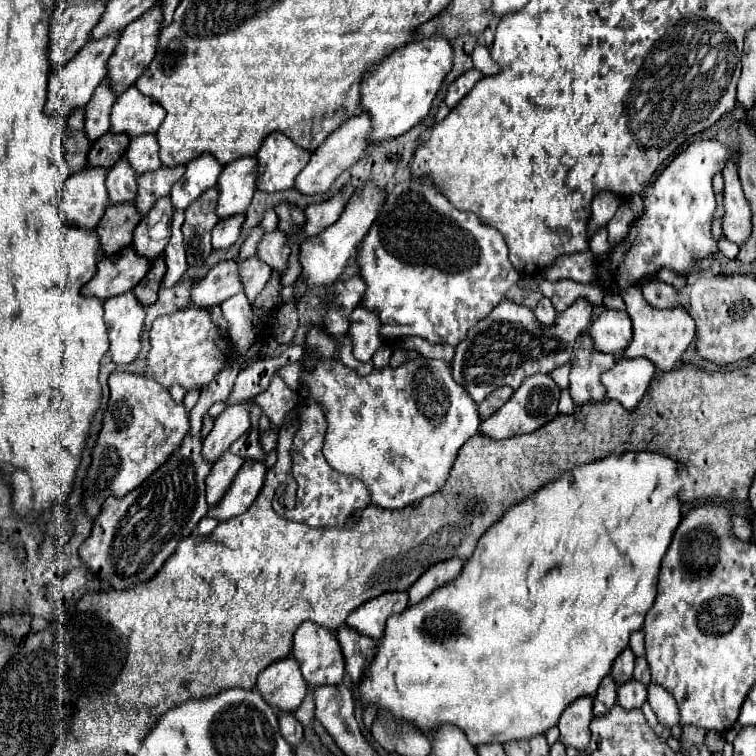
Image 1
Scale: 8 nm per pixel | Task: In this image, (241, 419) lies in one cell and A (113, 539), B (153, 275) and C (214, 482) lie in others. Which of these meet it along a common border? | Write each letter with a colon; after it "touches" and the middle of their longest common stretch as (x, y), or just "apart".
A: touches (201, 453)
B: apart
C: touches (221, 457)

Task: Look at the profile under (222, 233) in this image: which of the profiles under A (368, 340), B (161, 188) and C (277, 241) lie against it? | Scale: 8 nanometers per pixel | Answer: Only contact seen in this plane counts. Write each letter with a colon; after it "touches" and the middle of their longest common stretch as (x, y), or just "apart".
A: apart
B: apart
C: apart

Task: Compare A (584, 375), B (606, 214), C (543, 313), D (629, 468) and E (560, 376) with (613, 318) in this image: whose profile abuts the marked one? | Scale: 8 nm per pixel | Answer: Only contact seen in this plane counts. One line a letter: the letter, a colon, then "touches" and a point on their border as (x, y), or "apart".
A: touches (597, 349)
B: apart
C: apart
D: apart
E: apart

